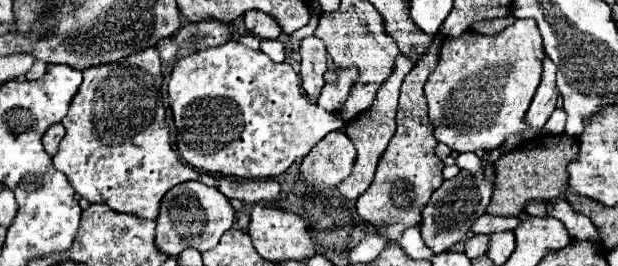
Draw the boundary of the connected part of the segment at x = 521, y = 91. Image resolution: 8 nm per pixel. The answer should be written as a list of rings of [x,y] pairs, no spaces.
[[[517,19],[513,25],[497,35],[481,35],[465,31],[461,37],[445,37],[441,45],[441,57],[437,69],[429,75],[425,95],[431,105],[431,125],[435,127],[435,139],[445,143],[457,153],[465,151],[491,151],[501,147],[509,135],[533,133],[533,127],[525,123],[525,113],[541,81],[541,55],[543,43],[537,23],[533,19]]]

